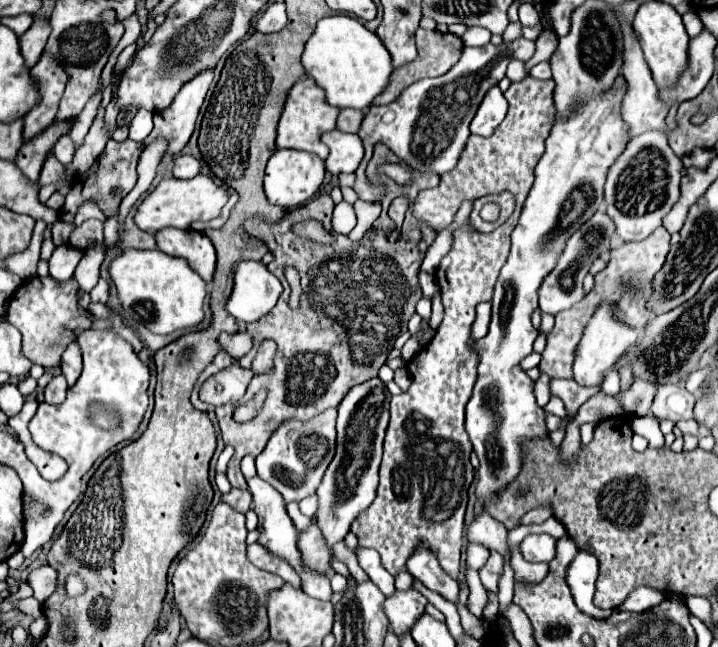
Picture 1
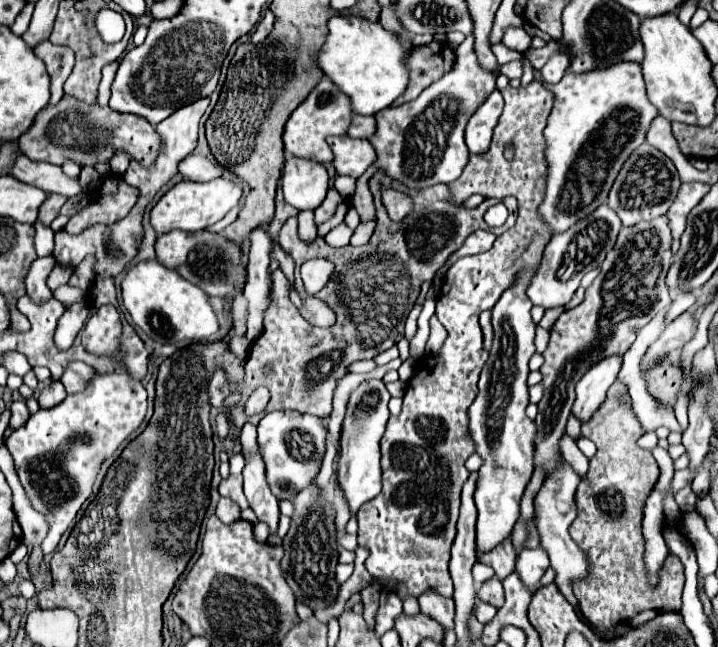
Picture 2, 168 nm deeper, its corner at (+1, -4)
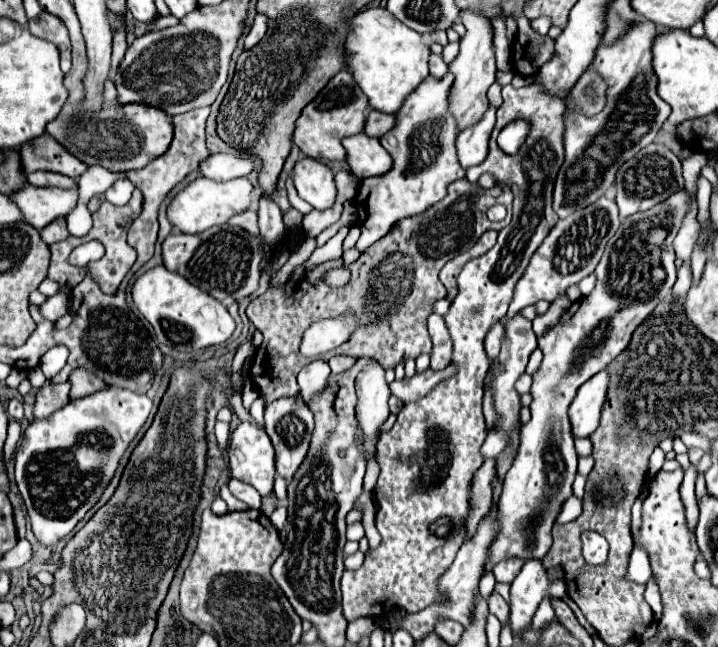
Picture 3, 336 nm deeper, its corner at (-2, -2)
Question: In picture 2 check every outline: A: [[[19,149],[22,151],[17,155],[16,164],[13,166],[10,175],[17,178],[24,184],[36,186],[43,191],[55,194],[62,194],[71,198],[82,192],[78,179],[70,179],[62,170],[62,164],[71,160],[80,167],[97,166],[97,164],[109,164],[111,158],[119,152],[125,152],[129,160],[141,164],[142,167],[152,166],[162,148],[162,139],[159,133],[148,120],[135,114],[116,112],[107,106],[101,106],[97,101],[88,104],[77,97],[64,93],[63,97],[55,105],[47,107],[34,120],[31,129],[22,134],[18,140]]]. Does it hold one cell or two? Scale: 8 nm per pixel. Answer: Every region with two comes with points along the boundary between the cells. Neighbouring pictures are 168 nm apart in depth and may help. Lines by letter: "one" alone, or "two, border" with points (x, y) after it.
A: two, border (21, 153), (34, 160), (48, 161), (61, 166)

